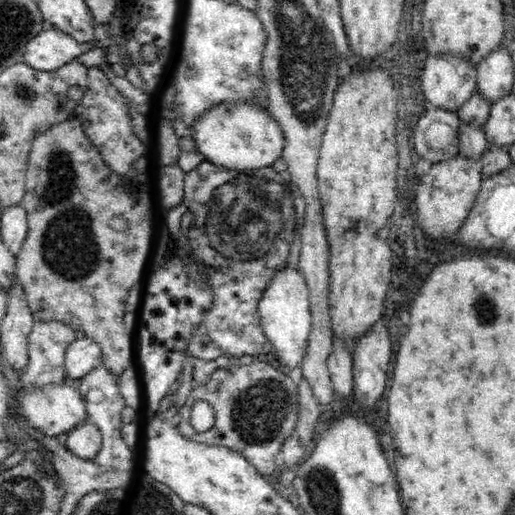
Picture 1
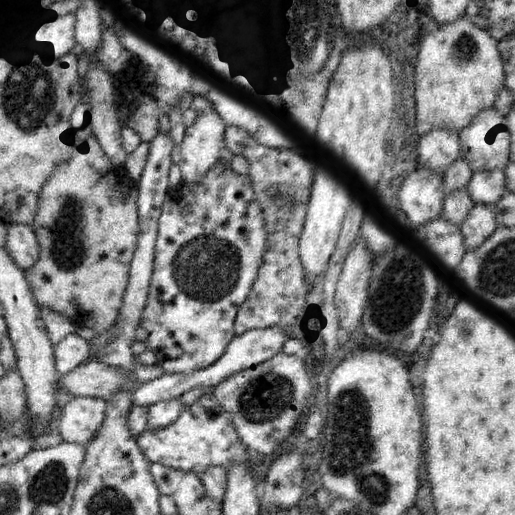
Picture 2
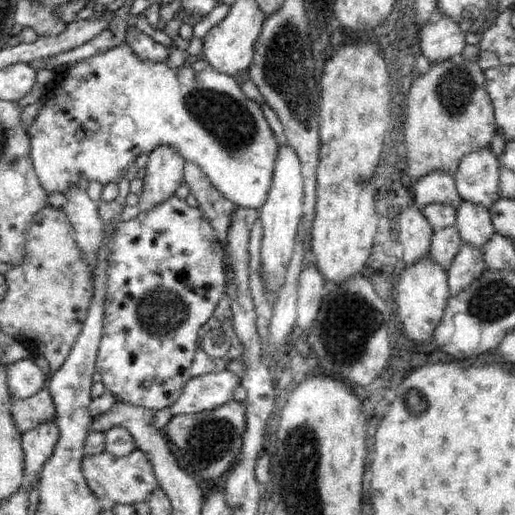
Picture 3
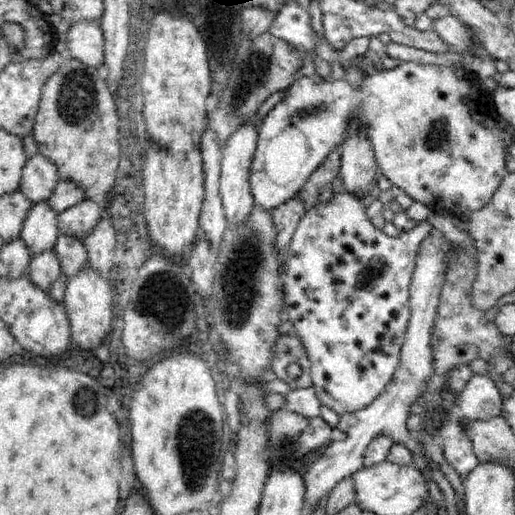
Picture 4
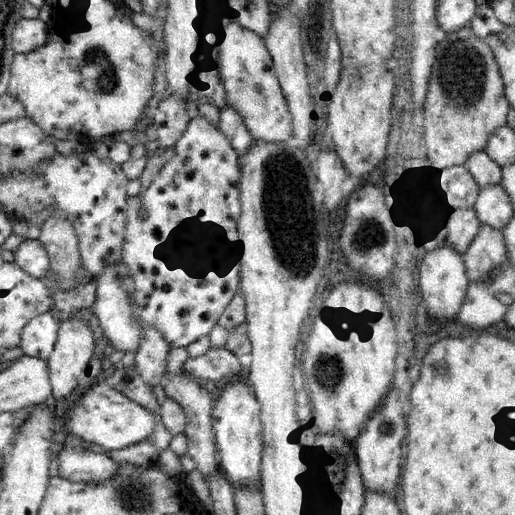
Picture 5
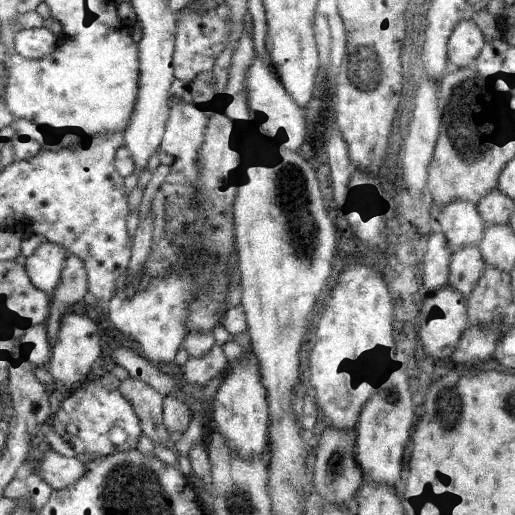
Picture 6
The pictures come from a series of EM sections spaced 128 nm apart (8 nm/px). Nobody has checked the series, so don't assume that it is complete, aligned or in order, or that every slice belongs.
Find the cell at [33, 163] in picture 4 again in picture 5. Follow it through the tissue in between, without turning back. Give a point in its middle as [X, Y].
[503, 147]

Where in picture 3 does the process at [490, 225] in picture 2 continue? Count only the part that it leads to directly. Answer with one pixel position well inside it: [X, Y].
[468, 266]

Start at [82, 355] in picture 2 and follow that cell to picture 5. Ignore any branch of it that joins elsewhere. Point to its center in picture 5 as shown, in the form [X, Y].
[37, 339]

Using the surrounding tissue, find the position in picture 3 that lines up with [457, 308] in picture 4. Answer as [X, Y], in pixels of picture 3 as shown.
[53, 286]

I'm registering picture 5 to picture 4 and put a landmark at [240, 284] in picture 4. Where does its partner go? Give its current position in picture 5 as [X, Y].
[293, 230]

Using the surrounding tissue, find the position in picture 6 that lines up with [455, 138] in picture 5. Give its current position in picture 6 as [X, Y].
[462, 157]

